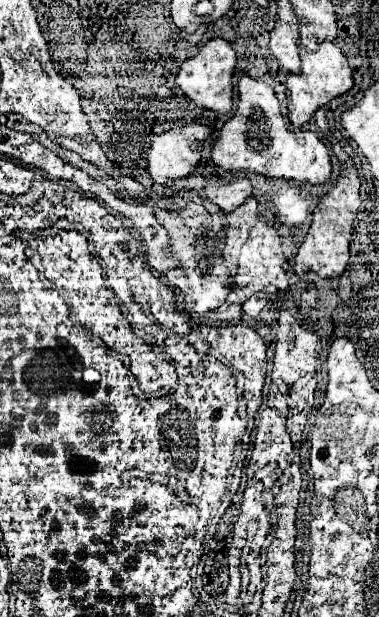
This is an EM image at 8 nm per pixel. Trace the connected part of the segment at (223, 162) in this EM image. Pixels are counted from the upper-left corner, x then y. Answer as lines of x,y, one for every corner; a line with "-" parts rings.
242,76
238,82
240,104
236,114
224,124
214,150
212,160
224,170
244,170
262,174
266,178
294,180
298,184
326,184
330,182
330,152
314,132
288,130
278,108
274,90
250,76

